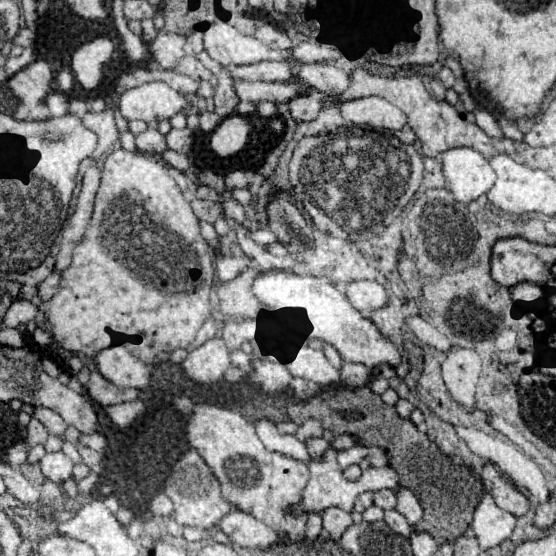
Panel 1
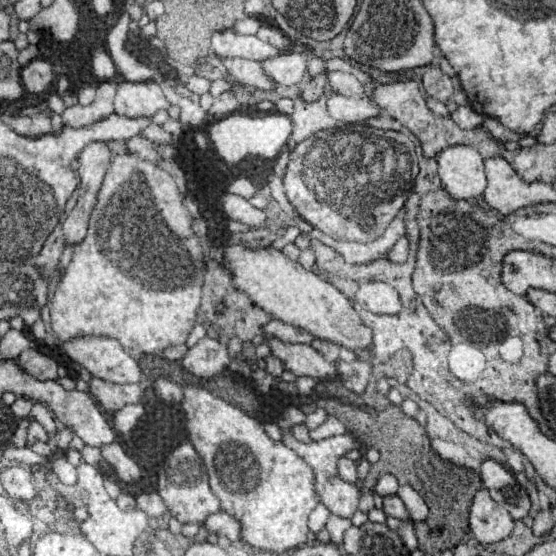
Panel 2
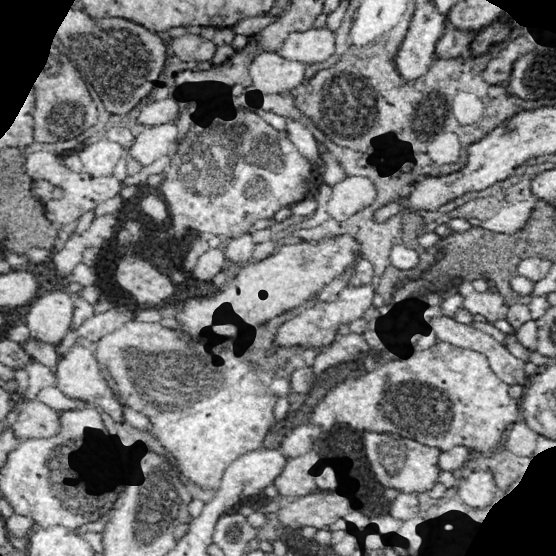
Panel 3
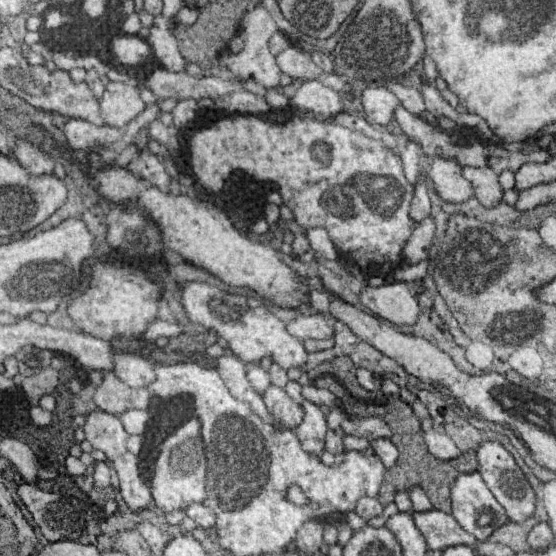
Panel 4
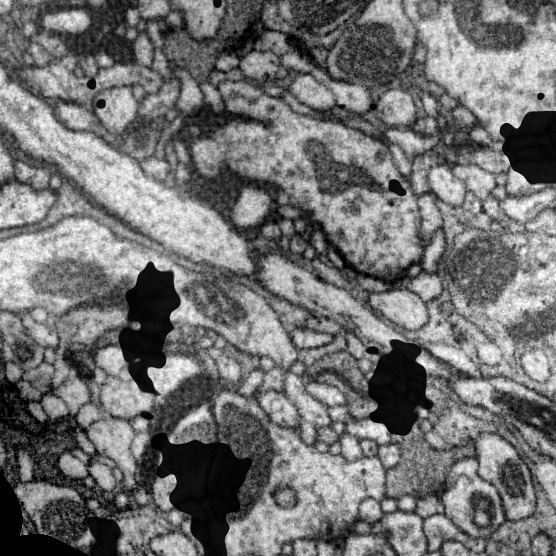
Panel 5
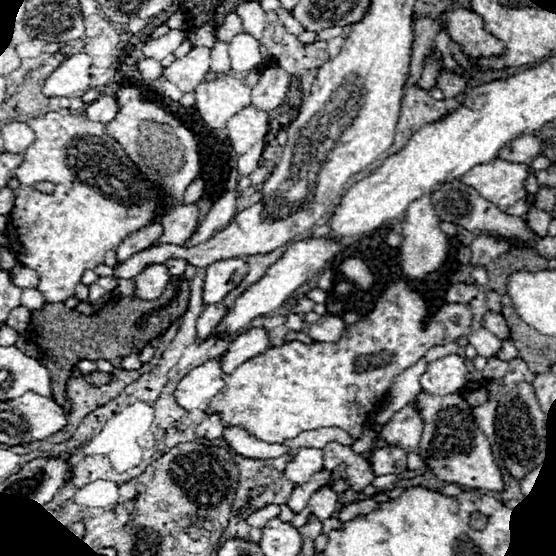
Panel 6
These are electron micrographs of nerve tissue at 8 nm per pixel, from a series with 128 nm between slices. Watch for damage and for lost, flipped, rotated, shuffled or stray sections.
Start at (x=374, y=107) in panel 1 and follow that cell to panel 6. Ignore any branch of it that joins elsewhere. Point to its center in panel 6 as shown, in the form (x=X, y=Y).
(x=445, y=376)

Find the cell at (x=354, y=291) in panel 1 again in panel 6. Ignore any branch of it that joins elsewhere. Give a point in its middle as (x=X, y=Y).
(x=195, y=390)

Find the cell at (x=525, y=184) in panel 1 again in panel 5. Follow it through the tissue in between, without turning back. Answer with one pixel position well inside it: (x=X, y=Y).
(x=482, y=183)

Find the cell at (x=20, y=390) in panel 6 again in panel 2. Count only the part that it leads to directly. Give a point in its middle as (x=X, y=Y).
(x=490, y=523)

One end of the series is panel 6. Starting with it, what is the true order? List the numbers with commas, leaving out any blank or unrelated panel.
6, 5, 4, 3, 2, 1

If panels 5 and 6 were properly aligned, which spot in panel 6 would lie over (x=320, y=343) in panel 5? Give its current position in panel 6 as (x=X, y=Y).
(x=202, y=293)

